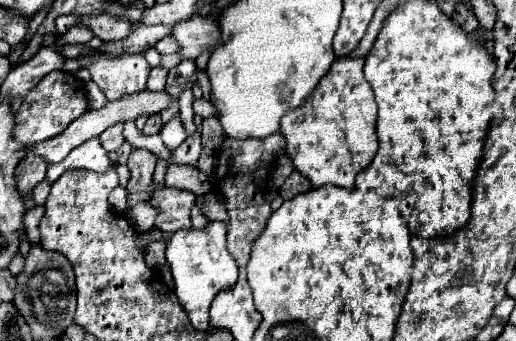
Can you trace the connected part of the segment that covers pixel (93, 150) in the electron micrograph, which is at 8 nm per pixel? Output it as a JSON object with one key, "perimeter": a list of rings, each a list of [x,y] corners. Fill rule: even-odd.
{"perimeter":[[[87,140],[85,144],[77,146],[63,162],[51,164],[47,170],[47,180],[55,182],[59,176],[67,170],[93,170],[93,172],[107,172],[111,168],[117,168],[117,164],[107,156],[107,152],[101,148],[99,140]]]}

